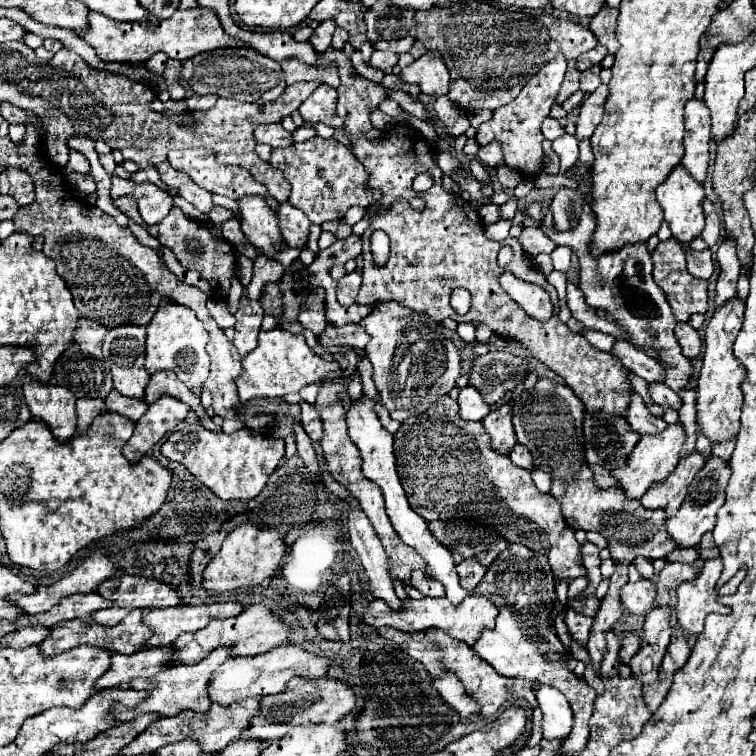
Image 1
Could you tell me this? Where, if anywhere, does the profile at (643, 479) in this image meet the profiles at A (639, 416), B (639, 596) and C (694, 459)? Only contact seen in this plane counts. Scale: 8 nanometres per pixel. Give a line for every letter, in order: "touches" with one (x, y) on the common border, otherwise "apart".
A: touches (655, 433)
B: apart
C: touches (662, 479)

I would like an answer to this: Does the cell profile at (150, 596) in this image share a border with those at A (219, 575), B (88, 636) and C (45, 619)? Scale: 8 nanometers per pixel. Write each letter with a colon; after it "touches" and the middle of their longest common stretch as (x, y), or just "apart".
A: apart
B: touches (108, 625)
C: touches (103, 608)

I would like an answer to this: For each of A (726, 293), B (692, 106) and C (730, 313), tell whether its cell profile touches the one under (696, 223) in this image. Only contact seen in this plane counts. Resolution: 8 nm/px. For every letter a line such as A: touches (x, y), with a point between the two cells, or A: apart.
A: apart
B: touches (690, 173)
C: apart

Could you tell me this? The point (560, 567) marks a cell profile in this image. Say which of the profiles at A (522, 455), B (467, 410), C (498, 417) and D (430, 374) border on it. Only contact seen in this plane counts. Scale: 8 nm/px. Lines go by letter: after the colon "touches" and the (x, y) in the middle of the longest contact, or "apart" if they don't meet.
A: touches (517, 465)
B: touches (463, 417)
C: touches (490, 440)
D: touches (426, 409)

